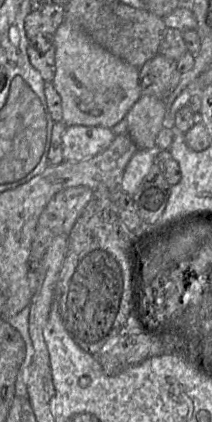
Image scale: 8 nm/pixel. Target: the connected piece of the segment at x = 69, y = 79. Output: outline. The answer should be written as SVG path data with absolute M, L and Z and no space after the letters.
M65 21L54 33L55 76L52 84L62 102L62 122L68 126L111 129L123 120L142 96L139 69L96 43L76 22Z

